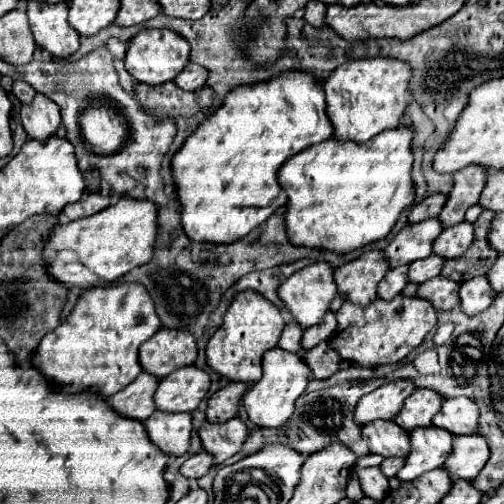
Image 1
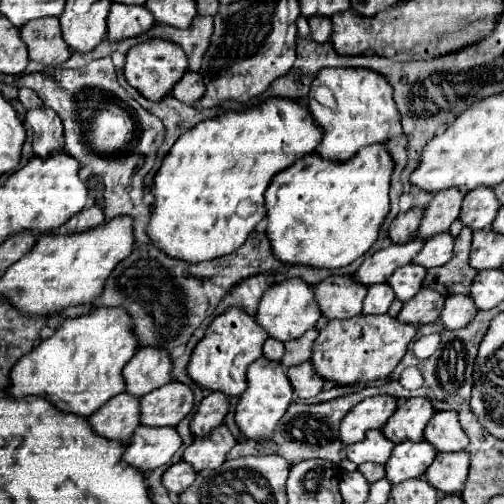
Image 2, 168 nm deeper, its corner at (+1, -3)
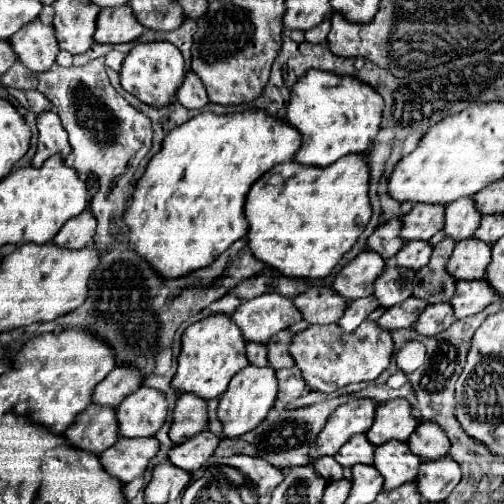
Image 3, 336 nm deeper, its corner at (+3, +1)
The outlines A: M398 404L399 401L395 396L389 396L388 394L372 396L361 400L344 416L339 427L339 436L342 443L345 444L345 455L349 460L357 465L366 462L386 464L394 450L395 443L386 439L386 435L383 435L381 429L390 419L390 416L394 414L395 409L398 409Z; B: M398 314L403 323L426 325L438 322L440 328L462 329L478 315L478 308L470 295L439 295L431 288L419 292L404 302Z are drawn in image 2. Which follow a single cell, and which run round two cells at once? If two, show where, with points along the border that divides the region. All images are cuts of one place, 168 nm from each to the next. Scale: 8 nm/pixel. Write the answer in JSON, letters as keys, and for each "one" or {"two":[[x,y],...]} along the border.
{"A":{"two":[[380,429],[369,429],[359,441],[345,445]]},"B":{"two":[[446,297],[442,304],[438,321]]}}

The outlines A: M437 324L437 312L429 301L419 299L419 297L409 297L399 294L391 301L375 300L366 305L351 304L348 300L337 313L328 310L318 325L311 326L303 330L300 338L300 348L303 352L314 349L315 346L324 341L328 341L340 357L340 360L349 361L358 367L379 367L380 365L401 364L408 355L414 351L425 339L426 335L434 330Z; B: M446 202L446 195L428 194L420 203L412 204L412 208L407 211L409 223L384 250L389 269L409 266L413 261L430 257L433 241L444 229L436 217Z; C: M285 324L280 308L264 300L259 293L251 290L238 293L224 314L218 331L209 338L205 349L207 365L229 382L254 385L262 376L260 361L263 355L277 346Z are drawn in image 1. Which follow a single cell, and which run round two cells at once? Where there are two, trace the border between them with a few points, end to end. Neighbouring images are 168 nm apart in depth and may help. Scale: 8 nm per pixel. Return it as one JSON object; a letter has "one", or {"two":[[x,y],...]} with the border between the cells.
{"A":{"two":[[336,313],[334,315],[336,326],[327,338],[328,340]]},"B":{"two":[[435,218],[421,220],[408,224]]},"C":"one"}

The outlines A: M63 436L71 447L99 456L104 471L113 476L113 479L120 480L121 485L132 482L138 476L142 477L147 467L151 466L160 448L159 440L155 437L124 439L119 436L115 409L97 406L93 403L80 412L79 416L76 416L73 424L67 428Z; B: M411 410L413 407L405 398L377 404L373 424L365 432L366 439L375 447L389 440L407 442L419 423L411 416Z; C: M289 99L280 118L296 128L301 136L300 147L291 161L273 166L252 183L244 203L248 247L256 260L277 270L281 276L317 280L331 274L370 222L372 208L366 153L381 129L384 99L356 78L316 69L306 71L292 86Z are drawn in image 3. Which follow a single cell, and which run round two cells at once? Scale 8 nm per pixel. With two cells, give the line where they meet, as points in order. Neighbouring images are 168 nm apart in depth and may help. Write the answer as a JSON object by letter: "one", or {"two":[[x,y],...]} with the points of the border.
{"A":{"two":[[121,437],[109,446],[98,455]]},"B":"one","C":{"two":[[365,154],[347,154],[323,167],[309,166],[291,161]]}}

